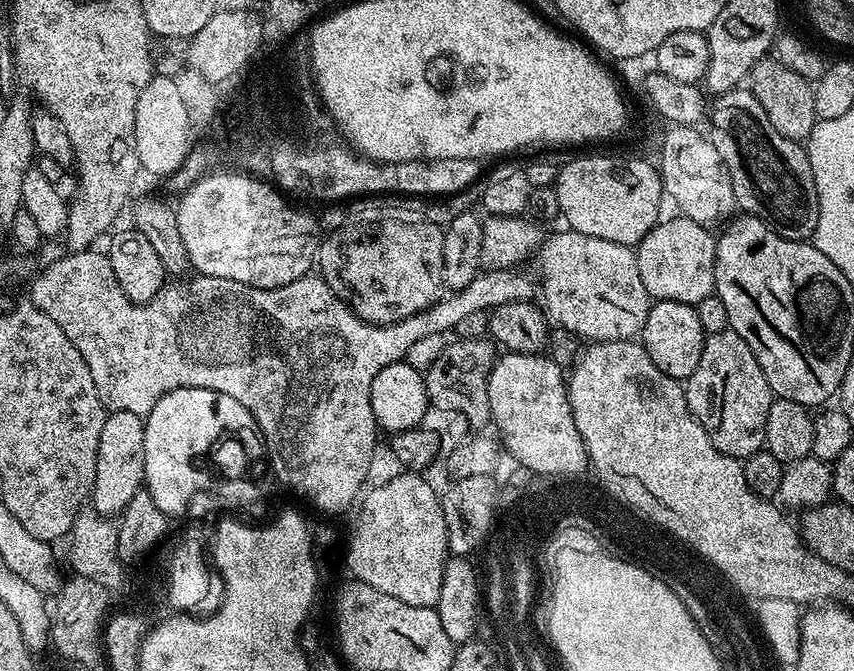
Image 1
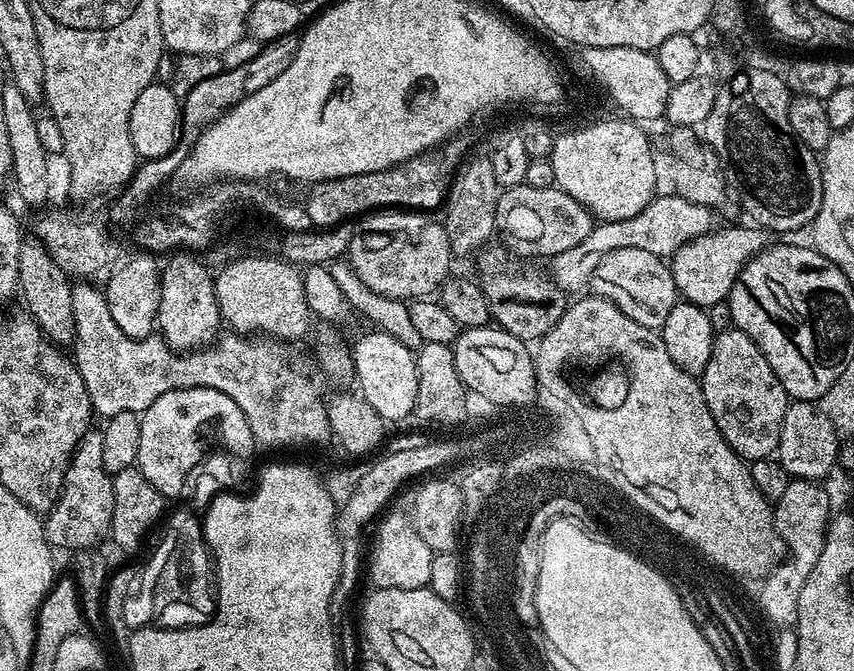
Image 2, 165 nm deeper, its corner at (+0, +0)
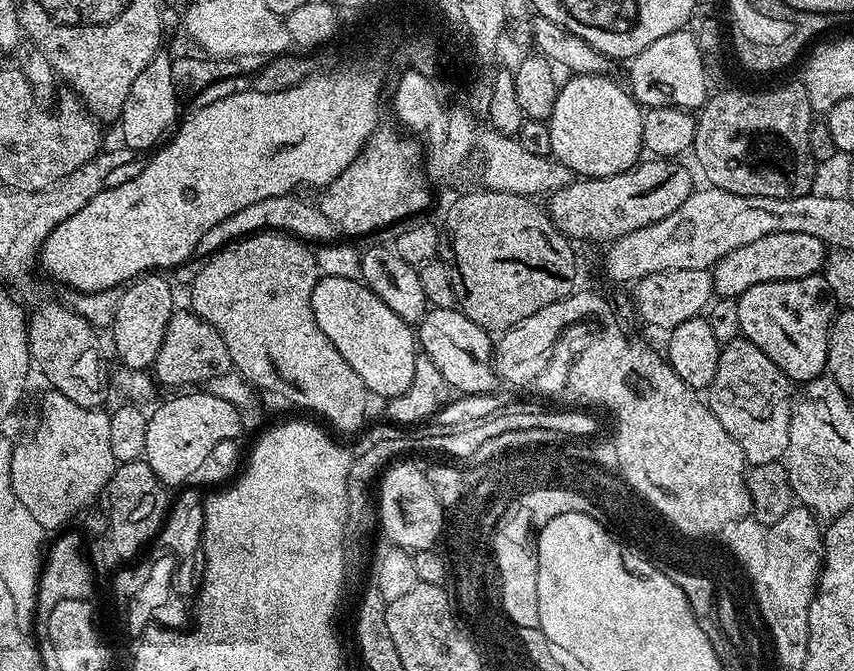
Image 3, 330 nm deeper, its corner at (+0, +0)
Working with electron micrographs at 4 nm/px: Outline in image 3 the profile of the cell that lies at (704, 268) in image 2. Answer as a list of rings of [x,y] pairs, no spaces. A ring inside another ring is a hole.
[[[766,234],[766,238],[758,238],[758,242],[749,242],[747,246],[738,246],[738,250],[730,250],[717,264],[713,264],[712,291],[720,298],[739,298],[750,286],[758,286],[762,282],[782,282],[797,280],[807,276],[815,276],[825,267],[826,245],[814,234]]]

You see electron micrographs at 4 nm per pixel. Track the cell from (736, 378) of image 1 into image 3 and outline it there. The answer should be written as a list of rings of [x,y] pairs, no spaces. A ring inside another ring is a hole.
[[[737,338],[721,347],[714,382],[706,389],[706,403],[714,418],[722,422],[722,430],[742,446],[749,465],[783,461],[790,442],[794,384],[754,342]]]

